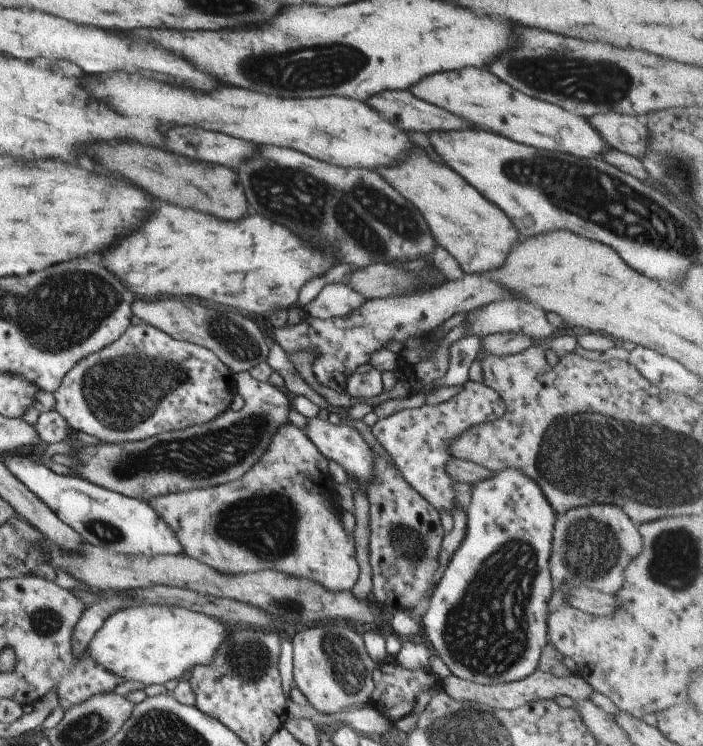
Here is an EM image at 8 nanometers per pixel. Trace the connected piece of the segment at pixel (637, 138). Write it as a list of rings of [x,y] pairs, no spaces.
[[[607,112],[607,114],[597,114],[589,118],[589,124],[599,132],[603,142],[607,142],[613,149],[621,150],[633,158],[641,158],[647,150],[649,132],[633,116]]]

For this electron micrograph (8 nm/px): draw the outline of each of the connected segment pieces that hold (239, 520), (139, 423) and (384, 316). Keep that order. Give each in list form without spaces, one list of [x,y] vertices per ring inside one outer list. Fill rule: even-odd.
[[[290,423],[277,428],[257,464],[251,466],[251,470],[239,480],[207,490],[167,494],[151,500],[149,504],[153,510],[157,510],[157,514],[161,514],[169,528],[175,530],[185,554],[207,564],[217,574],[233,576],[245,572],[279,570],[291,578],[311,578],[313,582],[321,582],[325,590],[350,590],[359,574],[355,544],[353,535],[343,530],[339,512],[333,510],[333,506],[340,507],[334,502],[331,483],[327,459],[309,442],[301,429]],[[245,516],[257,516],[257,526],[253,526]]]
[[[140,323],[137,325],[129,325],[123,334],[117,340],[111,342],[103,349],[99,349],[93,354],[88,354],[85,358],[82,358],[61,380],[61,386],[56,388],[53,392],[53,400],[55,406],[53,410],[64,418],[66,424],[74,431],[85,433],[89,436],[95,437],[101,443],[117,444],[117,442],[125,442],[125,440],[141,440],[141,438],[147,438],[151,434],[157,434],[157,432],[169,432],[169,430],[185,430],[189,426],[195,426],[205,424],[209,420],[213,420],[219,414],[223,414],[225,410],[229,409],[233,396],[235,396],[238,390],[235,388],[234,373],[232,373],[226,366],[211,352],[202,346],[187,342],[177,341],[172,339],[167,334],[163,334],[161,330],[149,326],[147,323]]]
[[[465,274],[453,282],[445,282],[439,288],[425,290],[413,296],[403,298],[384,297],[383,299],[366,300],[359,308],[349,312],[347,316],[339,318],[327,318],[319,320],[311,318],[303,310],[301,320],[294,325],[275,328],[266,324],[263,329],[267,339],[277,342],[286,354],[292,354],[300,350],[312,350],[313,361],[311,370],[314,377],[322,385],[335,390],[337,394],[345,392],[345,386],[349,375],[361,364],[367,364],[369,354],[377,352],[389,342],[406,343],[411,338],[419,338],[421,334],[429,334],[435,326],[441,326],[452,314],[468,311],[509,298],[509,292],[503,286],[497,286],[497,282],[477,276],[477,274]]]

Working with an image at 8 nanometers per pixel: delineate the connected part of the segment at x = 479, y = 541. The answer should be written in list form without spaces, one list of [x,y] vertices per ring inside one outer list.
[[[503,468],[503,470],[491,471],[489,478],[477,482],[477,484],[469,484],[470,493],[466,496],[464,513],[466,516],[466,525],[464,537],[459,547],[453,552],[449,558],[449,562],[438,575],[439,579],[432,589],[429,597],[427,610],[423,614],[420,625],[425,632],[433,650],[437,652],[437,656],[441,662],[447,666],[449,672],[473,684],[494,685],[507,684],[508,682],[517,682],[527,678],[529,674],[533,674],[537,670],[541,648],[546,645],[545,633],[547,630],[547,601],[551,594],[551,576],[549,574],[549,546],[551,546],[551,526],[553,526],[553,510],[551,506],[545,502],[545,494],[541,494],[541,488],[537,486],[537,482],[533,482],[533,478],[527,478],[521,470],[517,468]]]

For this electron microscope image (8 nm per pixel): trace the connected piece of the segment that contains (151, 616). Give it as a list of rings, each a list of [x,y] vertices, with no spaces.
[[[147,602],[119,608],[109,614],[88,642],[86,651],[89,658],[109,674],[115,674],[123,682],[139,682],[147,686],[163,684],[167,680],[183,680],[195,666],[207,666],[225,634],[227,628],[217,618]]]

